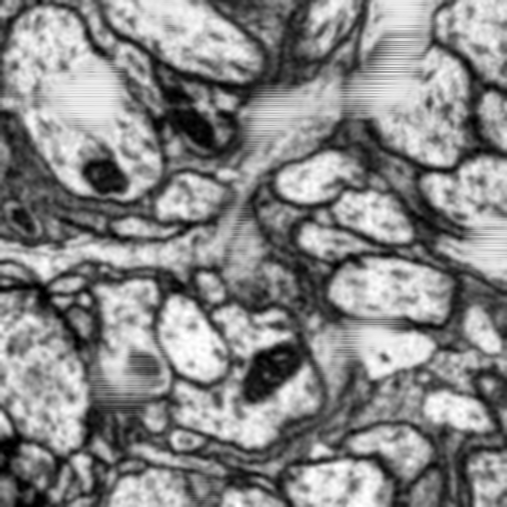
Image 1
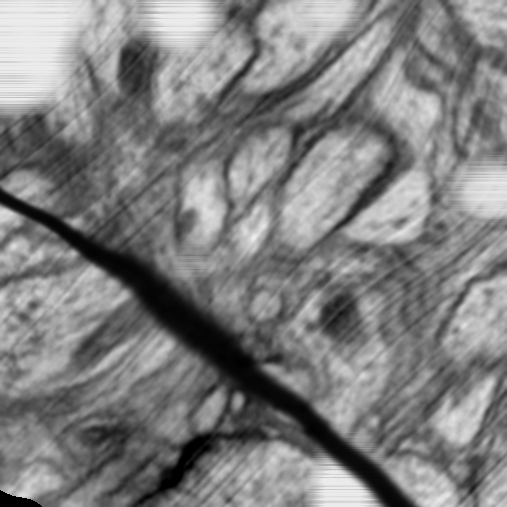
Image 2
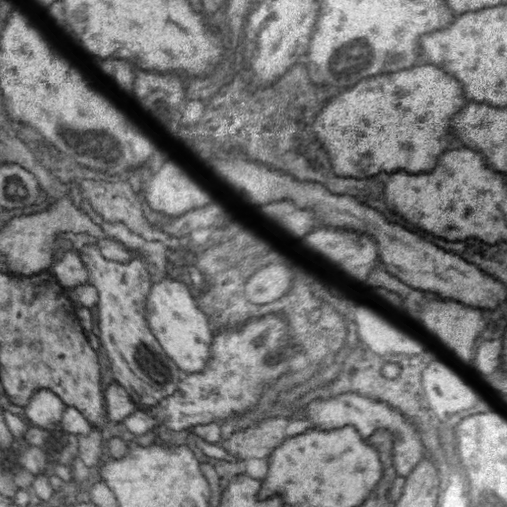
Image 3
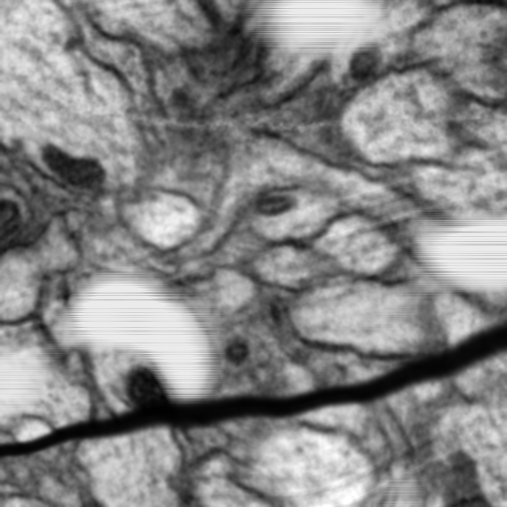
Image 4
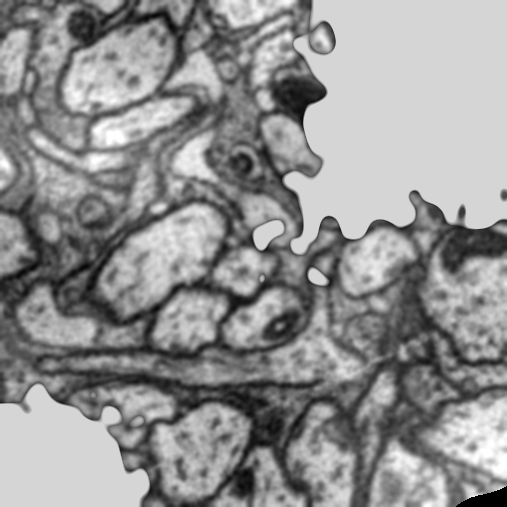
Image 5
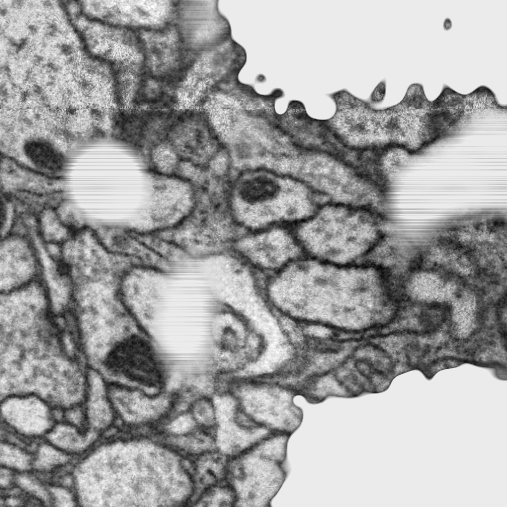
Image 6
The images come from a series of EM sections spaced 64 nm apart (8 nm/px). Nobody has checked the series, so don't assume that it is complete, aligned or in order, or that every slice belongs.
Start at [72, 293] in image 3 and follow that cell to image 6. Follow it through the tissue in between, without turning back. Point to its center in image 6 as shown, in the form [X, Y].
[54, 279]

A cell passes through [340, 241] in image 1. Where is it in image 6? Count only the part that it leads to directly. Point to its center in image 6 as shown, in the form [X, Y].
[274, 248]

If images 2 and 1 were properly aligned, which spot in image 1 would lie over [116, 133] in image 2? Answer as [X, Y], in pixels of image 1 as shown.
[328, 87]

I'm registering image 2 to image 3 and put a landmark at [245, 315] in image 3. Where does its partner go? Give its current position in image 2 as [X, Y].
[280, 327]

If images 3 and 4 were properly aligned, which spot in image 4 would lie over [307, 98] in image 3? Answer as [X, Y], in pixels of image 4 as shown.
[335, 97]

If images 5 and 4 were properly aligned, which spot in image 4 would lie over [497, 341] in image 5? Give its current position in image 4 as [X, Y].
[79, 74]

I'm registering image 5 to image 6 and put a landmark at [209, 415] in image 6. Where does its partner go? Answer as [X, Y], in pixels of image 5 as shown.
[224, 77]

